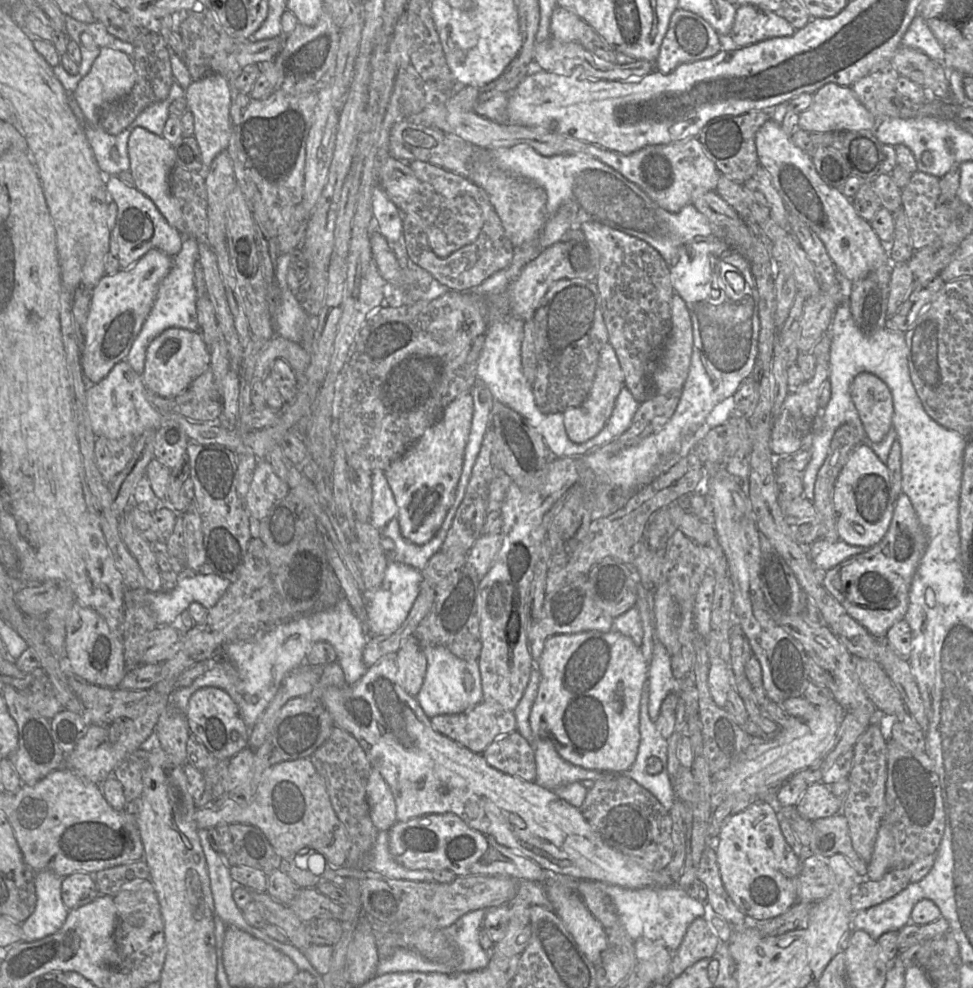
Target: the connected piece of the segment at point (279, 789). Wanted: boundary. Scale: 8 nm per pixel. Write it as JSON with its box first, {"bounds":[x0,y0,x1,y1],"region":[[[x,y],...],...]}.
{"bounds":[195,758,348,869],"region":[[[309,758],[285,761],[268,768],[253,800],[246,807],[240,807],[233,798],[222,795],[197,809],[195,821],[199,830],[232,823],[255,826],[265,834],[283,860],[294,860],[298,853],[317,853],[324,857],[326,868],[338,869],[347,863],[348,835],[332,807],[322,777]]]}

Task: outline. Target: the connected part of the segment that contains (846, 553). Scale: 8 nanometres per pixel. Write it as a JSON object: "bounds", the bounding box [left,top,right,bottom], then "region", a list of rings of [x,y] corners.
{"bounds":[805,539,869,570],"region":[[[819,539],[805,547],[814,566],[829,570],[856,555],[865,553],[869,548],[853,546],[842,540]]]}

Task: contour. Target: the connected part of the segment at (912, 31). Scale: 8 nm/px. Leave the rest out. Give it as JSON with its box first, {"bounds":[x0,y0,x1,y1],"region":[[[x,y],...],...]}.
{"bounds":[901,14,945,63],"region":[[[920,14],[911,22],[902,38],[901,45],[917,49],[931,59],[943,63],[945,49],[935,38]]]}

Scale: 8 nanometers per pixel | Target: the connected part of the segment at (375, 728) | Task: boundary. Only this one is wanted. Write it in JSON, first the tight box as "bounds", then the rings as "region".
{"bounds":[321,655,674,889],"region":[[[387,655],[377,661],[373,666],[369,667],[366,673],[357,683],[340,687],[329,686],[324,689],[321,694],[321,701],[331,715],[334,726],[343,729],[359,742],[372,766],[379,771],[385,782],[388,784],[396,803],[397,822],[406,822],[414,817],[420,817],[428,814],[442,814],[448,812],[454,813],[463,819],[468,824],[468,826],[487,835],[499,845],[510,848],[513,851],[518,852],[532,860],[536,865],[538,865],[546,872],[546,880],[548,878],[548,874],[553,874],[556,876],[569,877],[577,881],[604,882],[631,889],[674,885],[672,879],[665,870],[647,870],[622,853],[616,851],[614,848],[608,846],[601,838],[601,836],[585,820],[580,811],[580,808],[576,808],[560,798],[555,791],[539,786],[534,781],[526,781],[522,778],[503,773],[490,766],[482,754],[474,753],[468,748],[448,738],[447,736],[437,732],[432,727],[431,719],[425,714],[424,710],[417,701],[416,696],[411,696],[408,694],[398,683],[397,672],[398,667],[394,656]]]}

